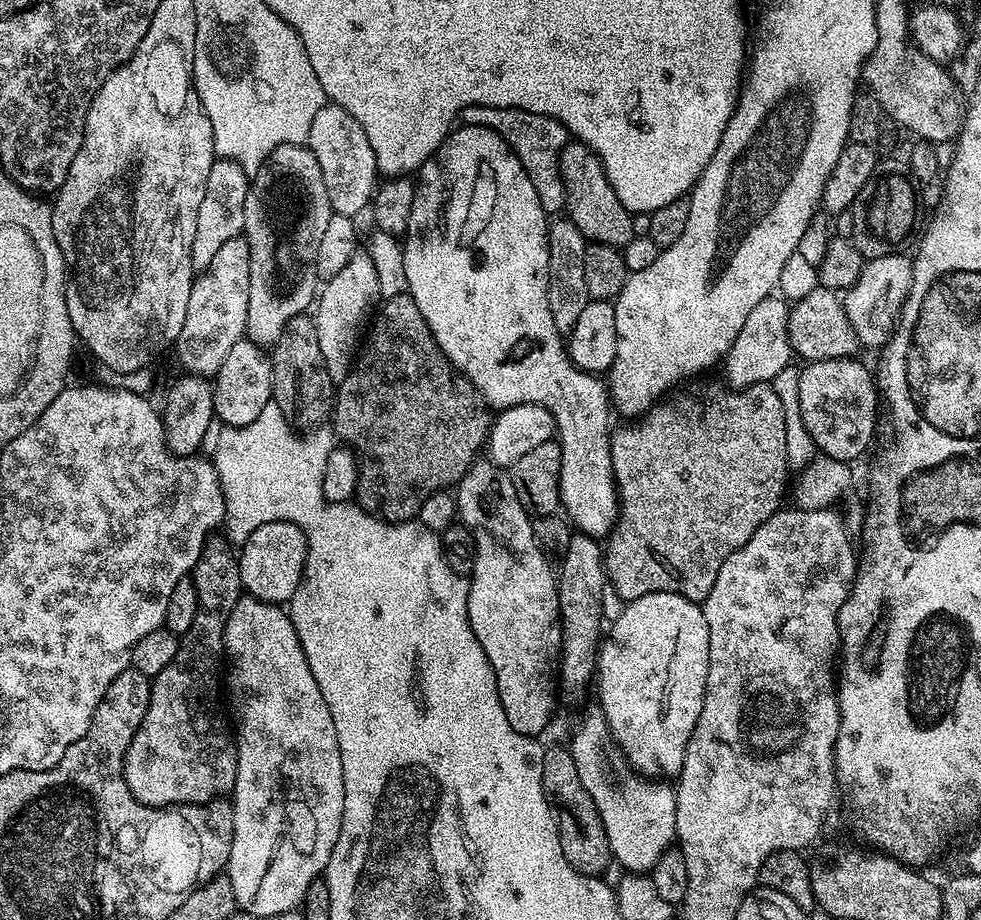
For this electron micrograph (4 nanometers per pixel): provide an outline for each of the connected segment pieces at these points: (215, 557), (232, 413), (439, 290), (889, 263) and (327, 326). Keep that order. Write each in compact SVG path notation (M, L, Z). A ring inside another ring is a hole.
M209 539L205 544L190 573L198 594L194 626L180 637L180 649L178 654L174 654L174 662L170 662L162 674L151 677L152 689L146 714L124 755L124 777L130 794L151 808L167 808L169 804L209 804L211 800L227 797L236 786L236 741L216 707L220 704L220 688L222 692L224 631L234 606L242 599L242 587L237 553L227 539L216 539Z
M247 338L234 342L230 354L226 354L226 362L222 362L216 371L212 386L214 394L214 410L216 420L229 428L250 426L272 398L272 361L269 353L261 345L255 344Z
M464 124L463 126L457 127L455 130L448 133L448 136L440 143L440 149L436 151L433 156L422 165L418 170L418 177L415 181L416 193L414 194L414 206L410 210L410 222L408 223L408 231L403 237L402 245L404 250L405 258L405 272L406 282L408 283L407 295L414 298L414 302L418 306L418 310L422 310L422 318L426 318L426 326L430 326L430 330L434 334L434 338L438 342L438 346L446 354L448 361L452 363L453 368L456 371L461 372L464 377L473 384L473 386L479 390L480 396L484 399L485 404L488 405L489 409L492 410L503 410L505 408L513 408L516 404L537 404L542 406L546 410L552 412L552 416L556 419L557 431L558 431L558 442L564 449L562 454L561 469L559 470L559 494L560 502L563 511L567 512L569 518L579 527L577 528L585 536L594 536L597 538L604 538L611 533L613 526L616 524L616 518L620 514L620 497L616 491L616 486L612 478L612 455L610 454L610 446L612 441L610 439L610 427L608 428L608 404L610 405L610 393L606 387L605 381L601 379L599 375L583 372L581 368L577 368L572 362L572 357L568 355L568 349L566 347L566 340L561 333L557 332L554 326L554 318L550 318L550 306L546 302L546 290L548 289L548 245L550 243L550 220L549 217L542 210L542 206L538 202L538 194L534 191L534 182L530 182L530 178L526 174L526 170L522 166L522 162L518 162L518 158L510 150L510 146L501 136L499 136L494 130L489 128L483 128L482 126L474 126L473 124ZM571 450L576 452L584 452L584 464L580 460L576 460L576 456Z
M900 252L865 263L862 274L858 274L858 282L854 282L854 286L850 286L842 296L846 318L850 318L850 326L854 326L854 334L863 347L865 344L868 348L880 350L887 344L896 329L911 285L912 260Z
M357 250L350 262L346 262L346 266L342 266L342 270L338 270L338 274L334 274L334 278L327 280L319 289L318 299L314 304L314 319L318 330L318 346L322 346L322 358L332 381L339 382L348 377L362 333L377 307L376 295L380 296L381 292L378 271L364 250Z

